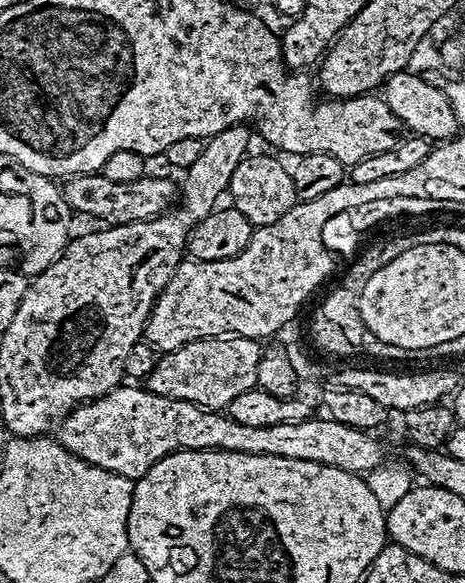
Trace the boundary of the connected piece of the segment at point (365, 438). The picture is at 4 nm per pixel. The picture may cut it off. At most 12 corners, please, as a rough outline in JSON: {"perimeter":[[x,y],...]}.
{"perimeter":[[144,386],[59,421],[67,452],[133,482],[175,452],[298,458],[357,474],[385,459],[337,420],[242,426]]}

